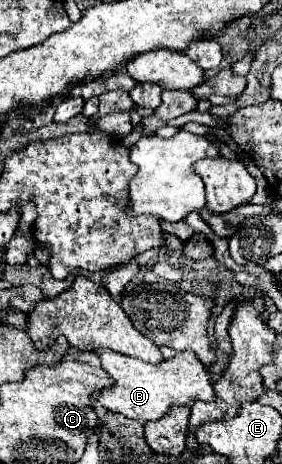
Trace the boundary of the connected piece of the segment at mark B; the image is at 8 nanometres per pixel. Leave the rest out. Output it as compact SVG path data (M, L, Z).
M94 350L94 352L100 358L106 374L114 380L112 386L100 390L100 394L96 396L96 400L106 410L120 412L132 420L148 422L168 414L170 406L192 406L196 400L204 400L204 402L214 400L212 378L192 350L176 352L172 358L162 360L158 364L128 358L112 350Z

